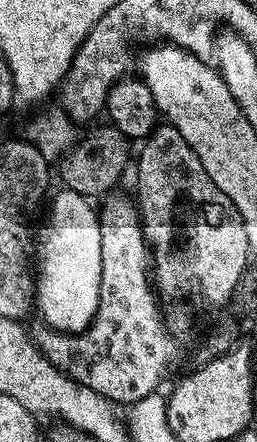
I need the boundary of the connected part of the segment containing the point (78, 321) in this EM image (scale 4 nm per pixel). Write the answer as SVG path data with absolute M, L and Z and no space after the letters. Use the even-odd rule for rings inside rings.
M62 190L51 200L47 221L37 232L37 279L34 303L43 315L42 323L59 332L83 332L95 321L101 299L101 225L96 205L88 197L70 190Z

